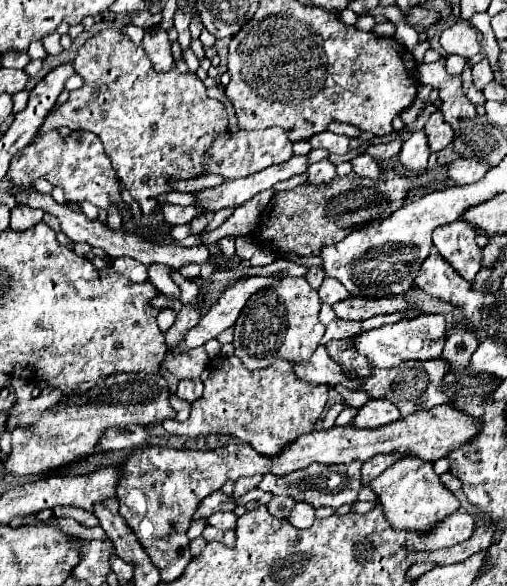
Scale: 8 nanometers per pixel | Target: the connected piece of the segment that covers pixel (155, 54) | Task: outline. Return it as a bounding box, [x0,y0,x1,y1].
[143,27,175,71]

